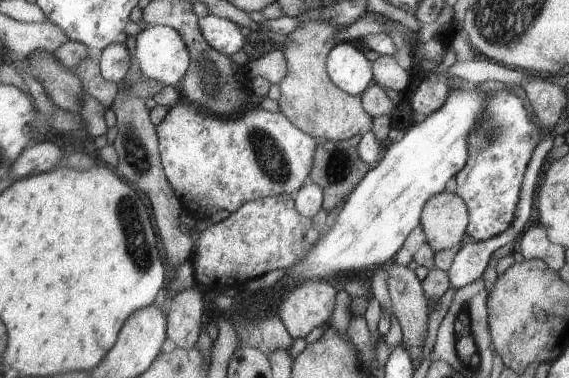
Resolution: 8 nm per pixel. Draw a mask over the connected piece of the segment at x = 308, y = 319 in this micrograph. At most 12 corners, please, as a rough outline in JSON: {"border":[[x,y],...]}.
{"border":[[303,281],[277,315],[293,338],[329,325],[338,291]]}

